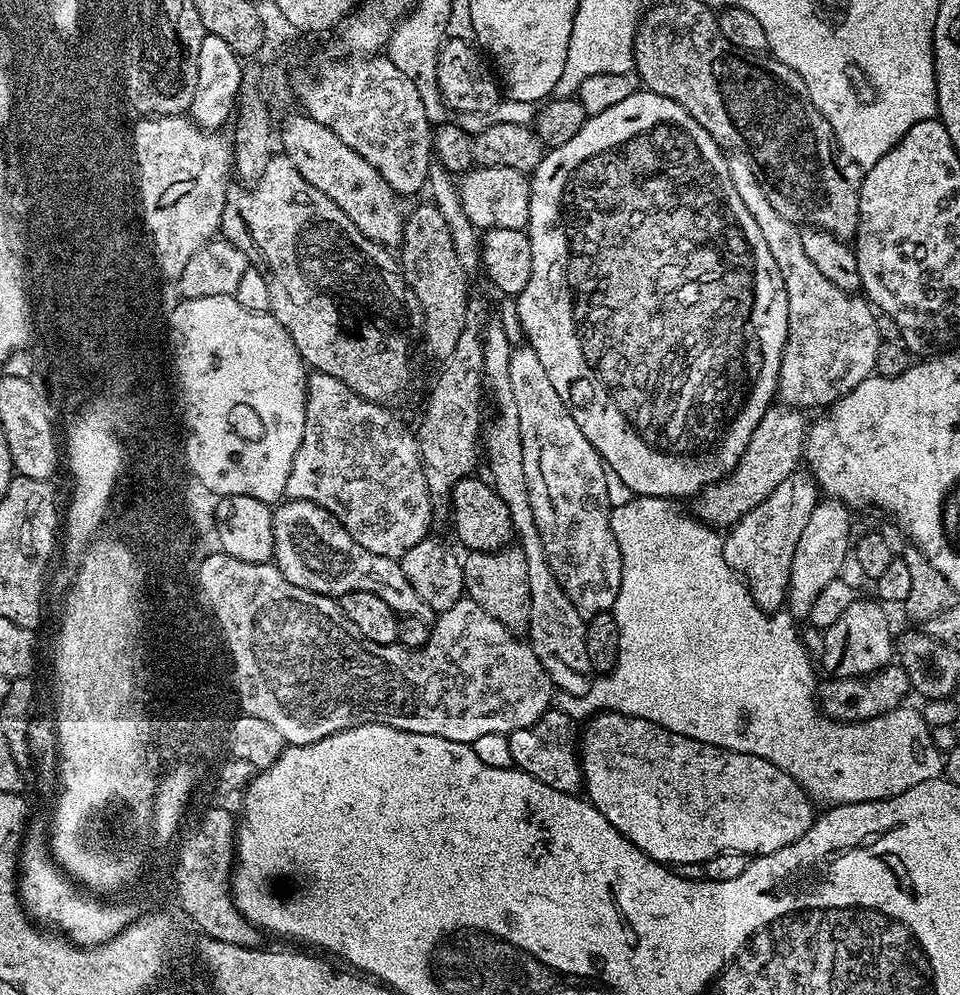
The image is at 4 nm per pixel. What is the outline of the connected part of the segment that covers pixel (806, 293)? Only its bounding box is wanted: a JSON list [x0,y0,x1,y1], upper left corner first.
[728,154,881,410]

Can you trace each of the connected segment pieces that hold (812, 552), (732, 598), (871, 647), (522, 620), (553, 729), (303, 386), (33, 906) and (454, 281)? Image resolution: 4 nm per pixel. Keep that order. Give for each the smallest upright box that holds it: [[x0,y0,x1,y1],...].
[[786,499,853,618],[582,496,944,806],[823,598,894,680],[463,546,530,630],[507,710,582,793],[172,294,310,504],[17,821,143,947],[398,202,470,362]]

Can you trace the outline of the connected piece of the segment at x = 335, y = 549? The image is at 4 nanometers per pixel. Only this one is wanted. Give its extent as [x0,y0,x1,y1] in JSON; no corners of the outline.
[270,500,436,623]

